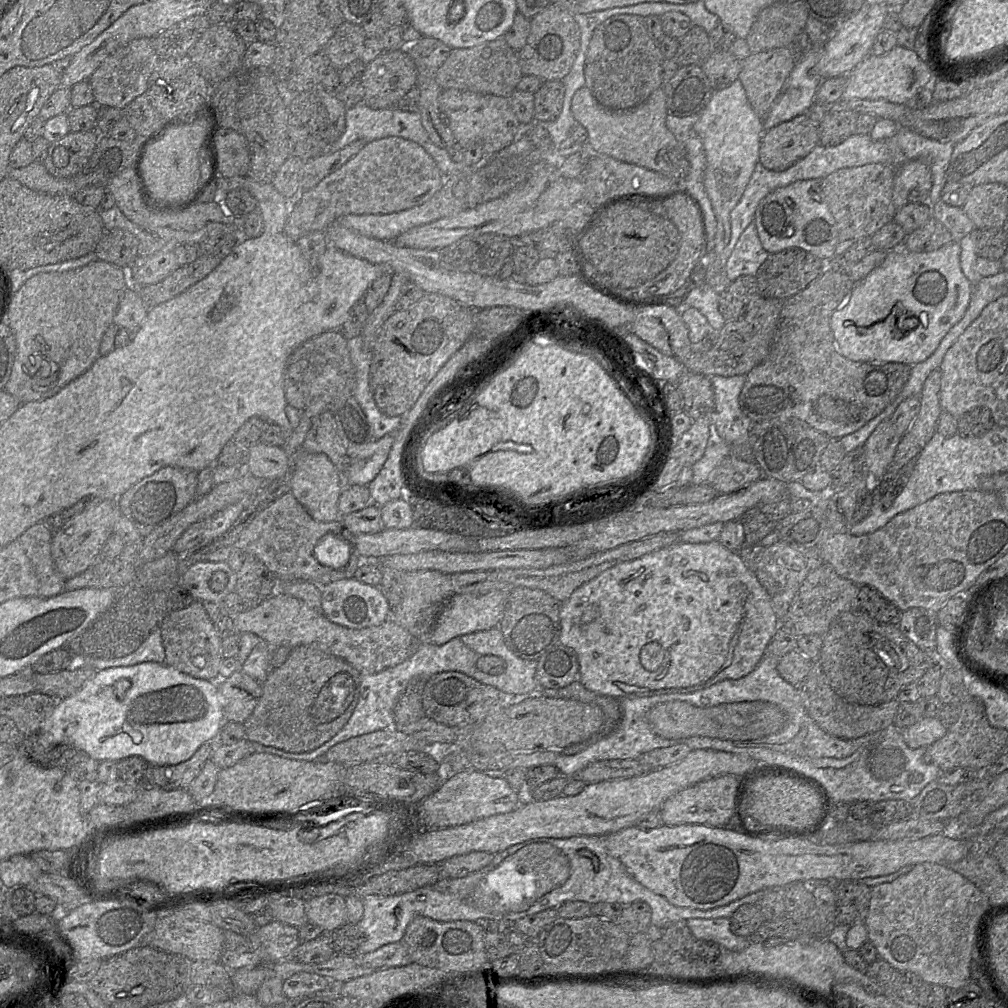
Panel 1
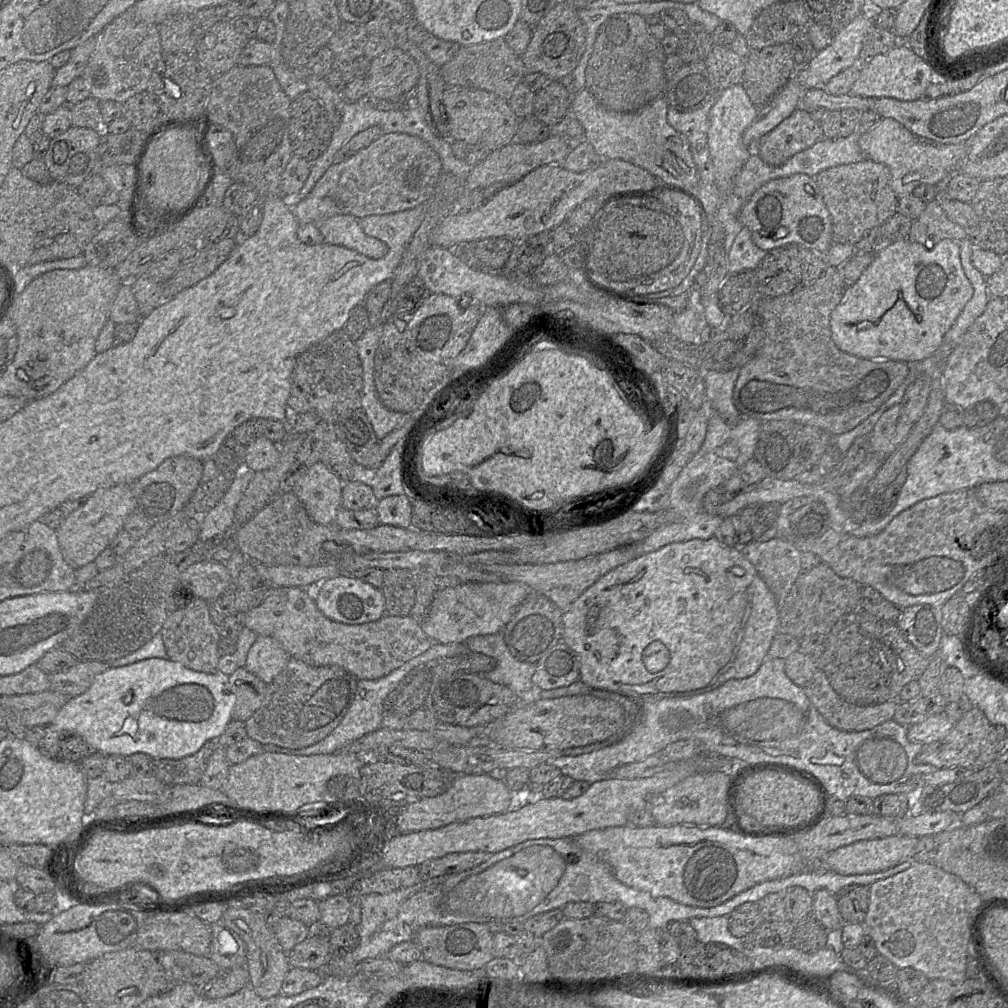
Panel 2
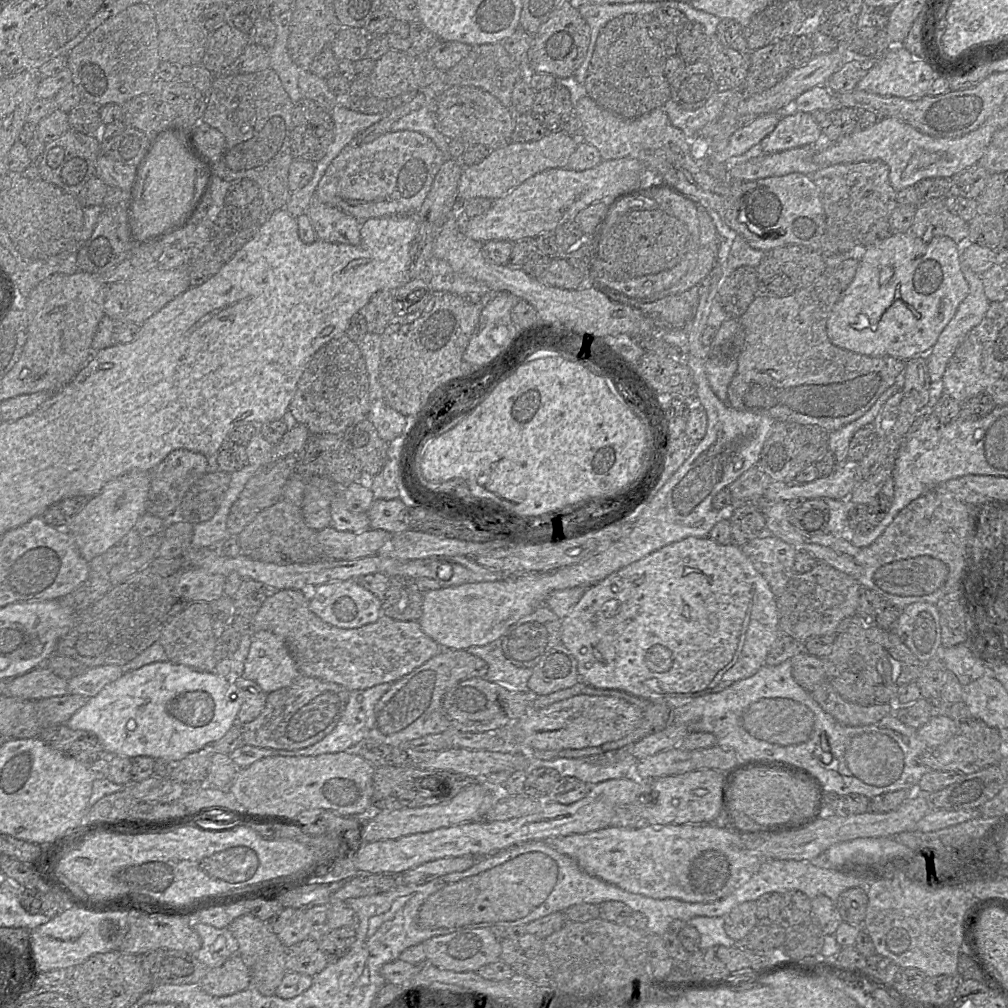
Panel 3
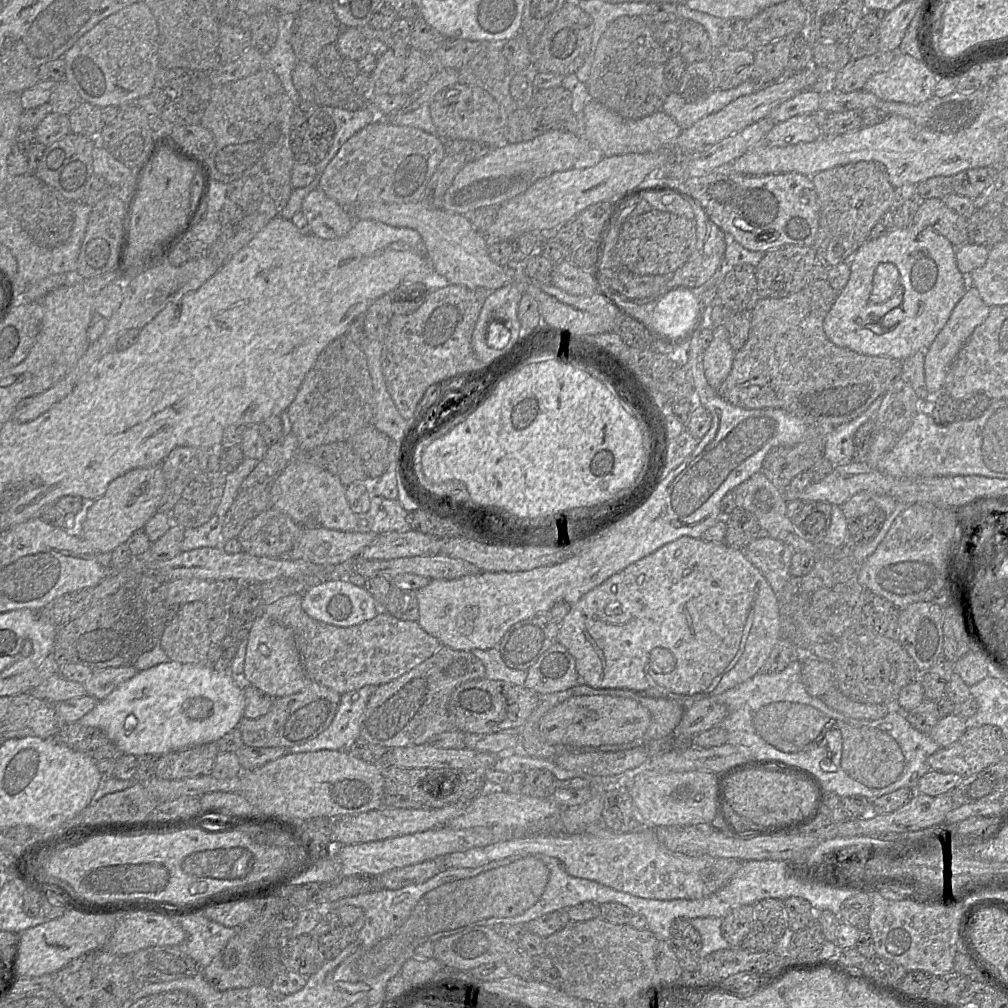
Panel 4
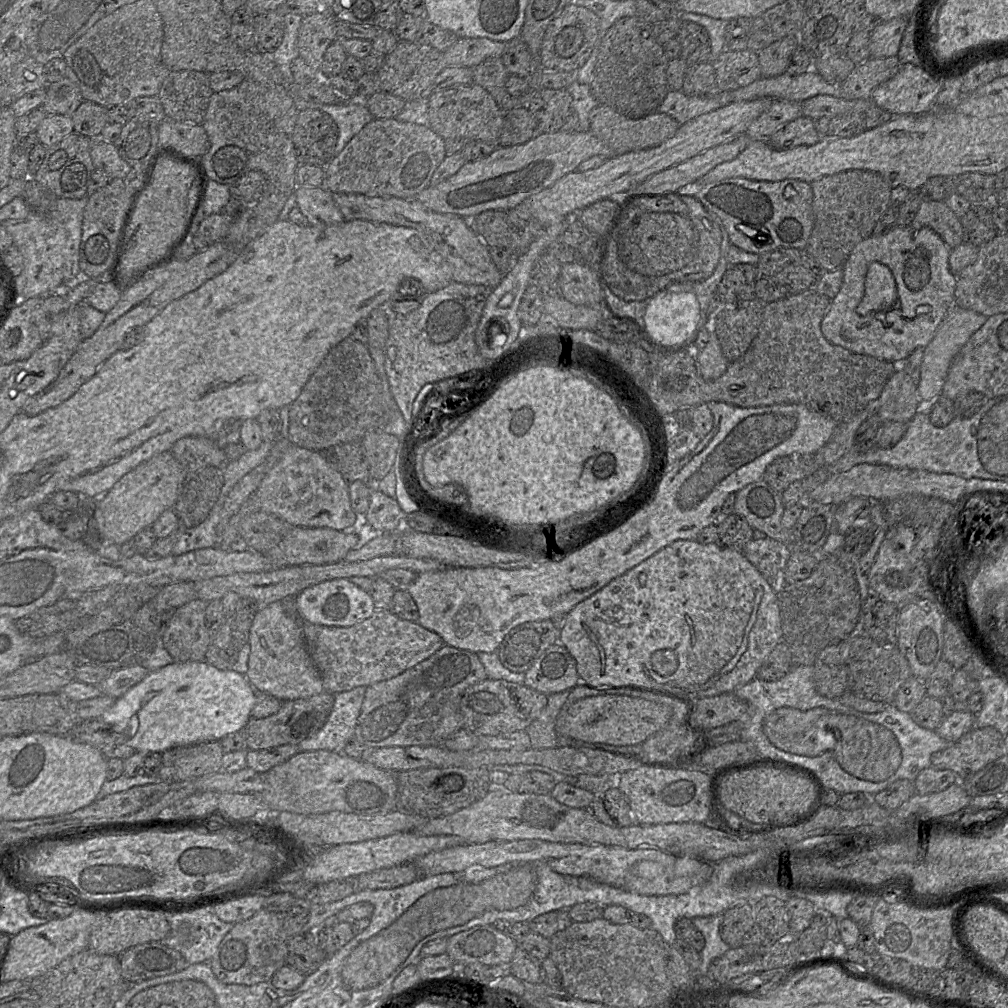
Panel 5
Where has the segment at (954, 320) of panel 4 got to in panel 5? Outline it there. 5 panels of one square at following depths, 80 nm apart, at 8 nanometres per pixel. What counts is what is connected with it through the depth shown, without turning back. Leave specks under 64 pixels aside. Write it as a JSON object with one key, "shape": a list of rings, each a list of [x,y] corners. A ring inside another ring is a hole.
{"shape":[[[957,305],[952,306],[932,340],[924,347],[921,376],[917,385],[919,401],[935,400],[942,394],[942,389],[954,358],[986,320],[987,317],[983,314]]]}

